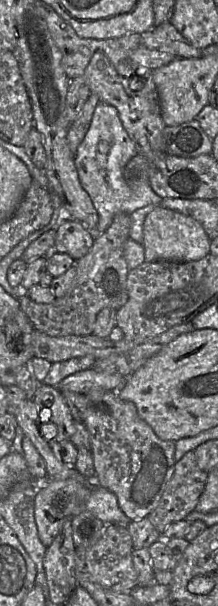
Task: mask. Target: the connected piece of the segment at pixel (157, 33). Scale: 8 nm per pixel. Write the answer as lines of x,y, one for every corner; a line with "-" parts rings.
169,22
154,26
140,35
141,45
146,48
167,52
180,58
202,57
201,49
192,46

